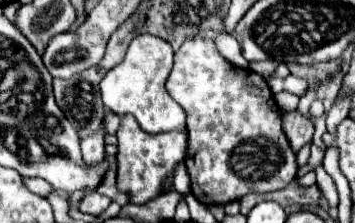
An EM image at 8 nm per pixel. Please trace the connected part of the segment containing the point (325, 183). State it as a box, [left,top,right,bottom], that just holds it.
[314,165,338,207]

